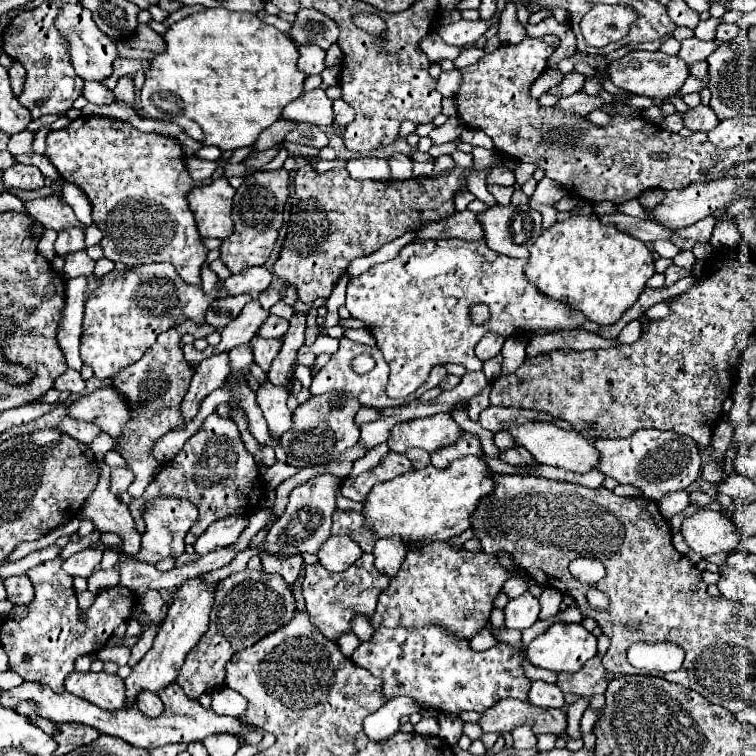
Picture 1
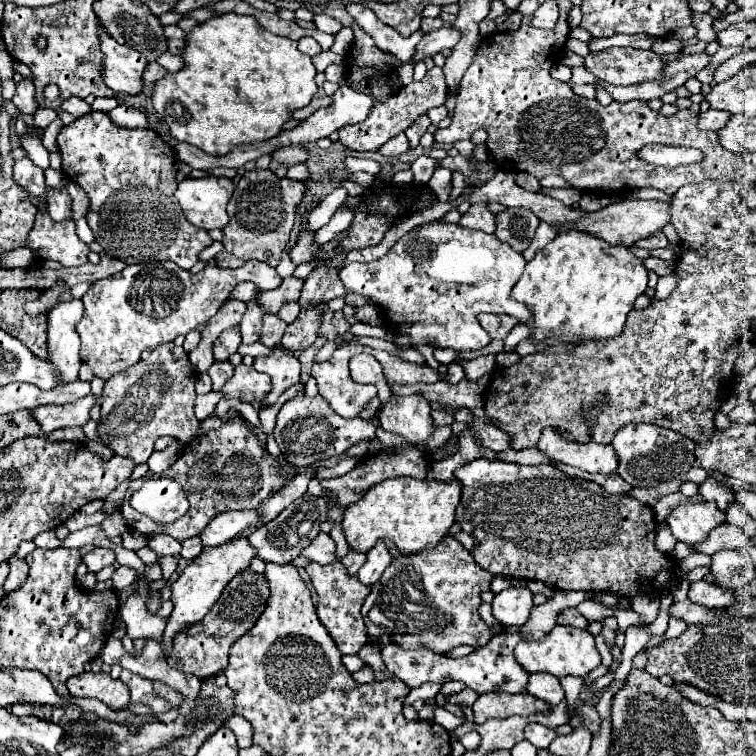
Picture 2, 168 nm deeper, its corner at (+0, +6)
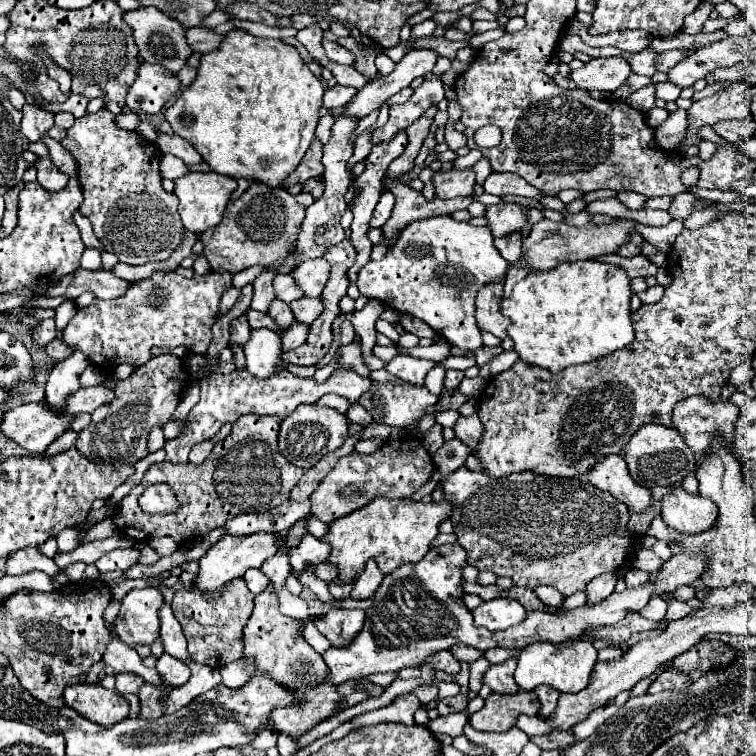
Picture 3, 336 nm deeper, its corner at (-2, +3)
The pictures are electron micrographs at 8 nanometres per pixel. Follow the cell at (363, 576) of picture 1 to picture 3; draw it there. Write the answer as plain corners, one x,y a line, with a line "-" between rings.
331,608
323,618
315,618
315,628
337,648
347,648
347,644
351,644
355,636
361,632
363,620
365,610

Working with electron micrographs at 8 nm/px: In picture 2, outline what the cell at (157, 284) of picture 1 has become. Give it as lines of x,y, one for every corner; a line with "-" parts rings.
247,261
237,269
207,265
197,275
191,275
173,263
141,263
95,281
83,295
85,313
77,323
81,359
95,371
95,377
107,381
115,373
135,365
145,349
173,341
175,337
187,335
199,325
209,323
241,281
253,281
261,291
271,291
277,289
283,279
265,263

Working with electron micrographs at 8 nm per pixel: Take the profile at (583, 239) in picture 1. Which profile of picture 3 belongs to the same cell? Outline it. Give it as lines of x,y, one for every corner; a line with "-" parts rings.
577,260
561,262
551,270
533,270
517,286
511,296
501,300
503,314
511,320
507,334
515,342
515,352
521,360
537,364
551,372
559,372
573,364
585,364
597,360
599,356
611,354
625,348
633,340
633,322
631,322
631,278
621,266
605,264
599,260

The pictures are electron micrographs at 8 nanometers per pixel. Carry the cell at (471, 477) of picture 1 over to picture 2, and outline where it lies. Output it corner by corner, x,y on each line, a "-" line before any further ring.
397,477
377,483
361,501
349,505
343,513
343,533
349,549
367,553
377,541
385,541
392,557
413,555
433,549
455,523
455,509
459,505
459,481
425,481
411,477

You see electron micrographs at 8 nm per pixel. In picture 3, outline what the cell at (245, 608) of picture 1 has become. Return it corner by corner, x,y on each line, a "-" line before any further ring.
243,578
231,580
231,584
227,584
223,592
215,592
215,596
203,596
203,592
195,592
195,588
175,592
171,608
183,628
187,638
187,652
193,662
217,670
243,656
241,630
253,612
253,598
255,594
247,588

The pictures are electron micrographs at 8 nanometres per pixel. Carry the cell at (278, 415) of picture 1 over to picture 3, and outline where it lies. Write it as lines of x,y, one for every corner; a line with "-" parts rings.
259,328
251,332
251,340
245,344
247,370
252,375
264,379
287,370
287,362
283,360
281,336
273,330

